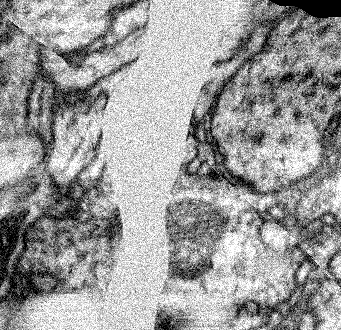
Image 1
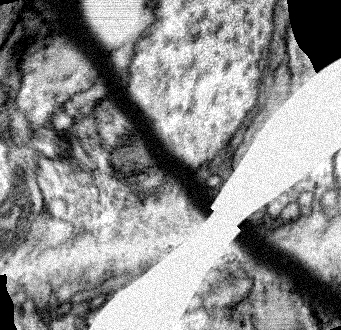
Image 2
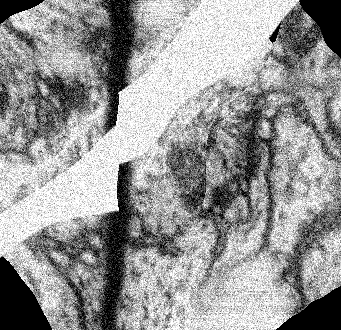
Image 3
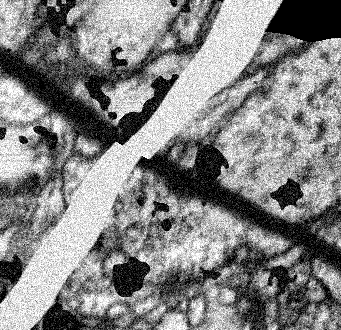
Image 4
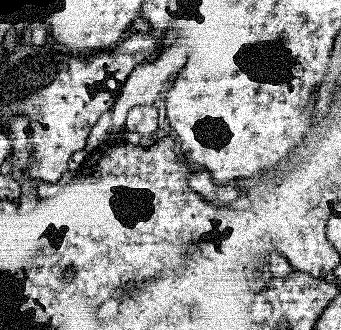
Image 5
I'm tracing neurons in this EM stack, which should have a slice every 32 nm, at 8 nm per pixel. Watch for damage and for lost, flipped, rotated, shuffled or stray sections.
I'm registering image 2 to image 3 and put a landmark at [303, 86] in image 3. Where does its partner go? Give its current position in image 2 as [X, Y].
[14, 152]

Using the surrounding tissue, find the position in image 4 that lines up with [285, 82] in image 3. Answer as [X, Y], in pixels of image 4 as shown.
[72, 155]

